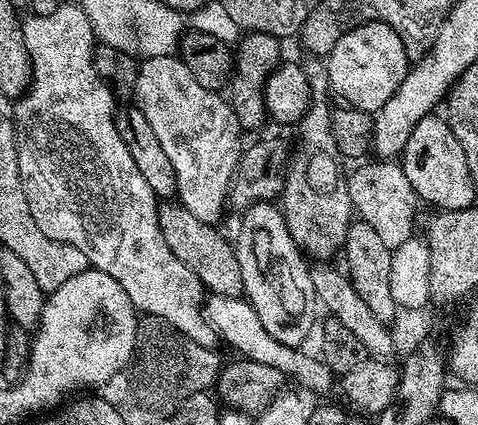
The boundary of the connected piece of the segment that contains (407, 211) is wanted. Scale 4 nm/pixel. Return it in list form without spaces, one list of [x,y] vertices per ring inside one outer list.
[[[374,162],[359,168],[347,176],[347,189],[351,199],[351,207],[357,213],[358,219],[377,230],[381,242],[394,250],[406,239],[413,236],[415,228],[415,204],[417,197],[413,186],[409,186],[409,178],[405,178],[402,167],[395,162]]]

